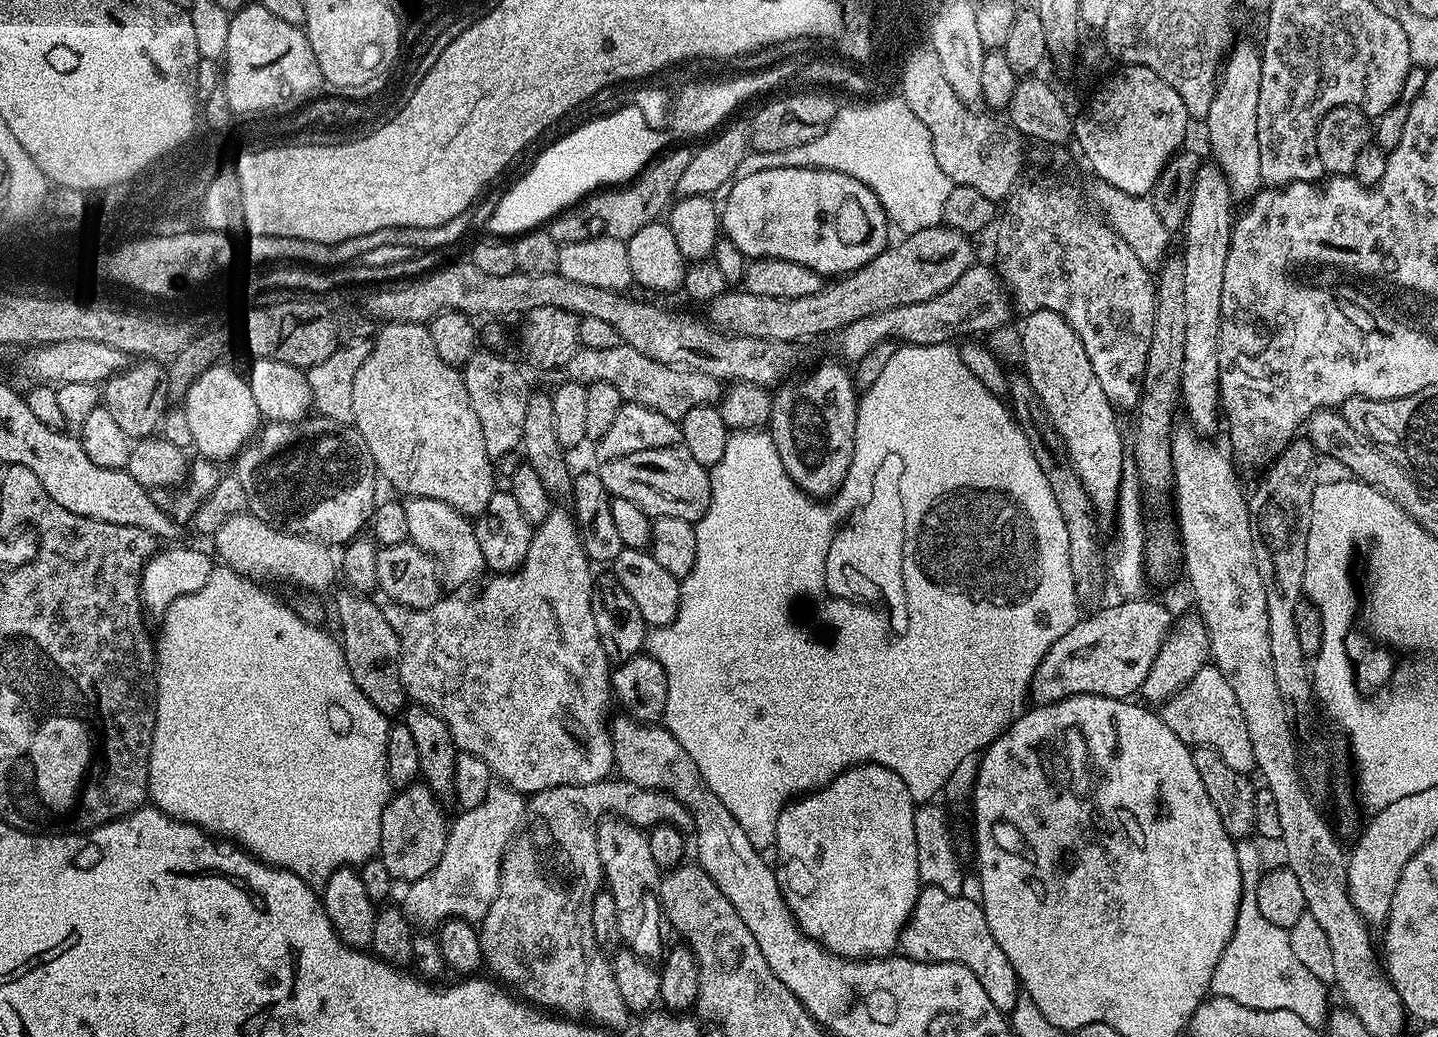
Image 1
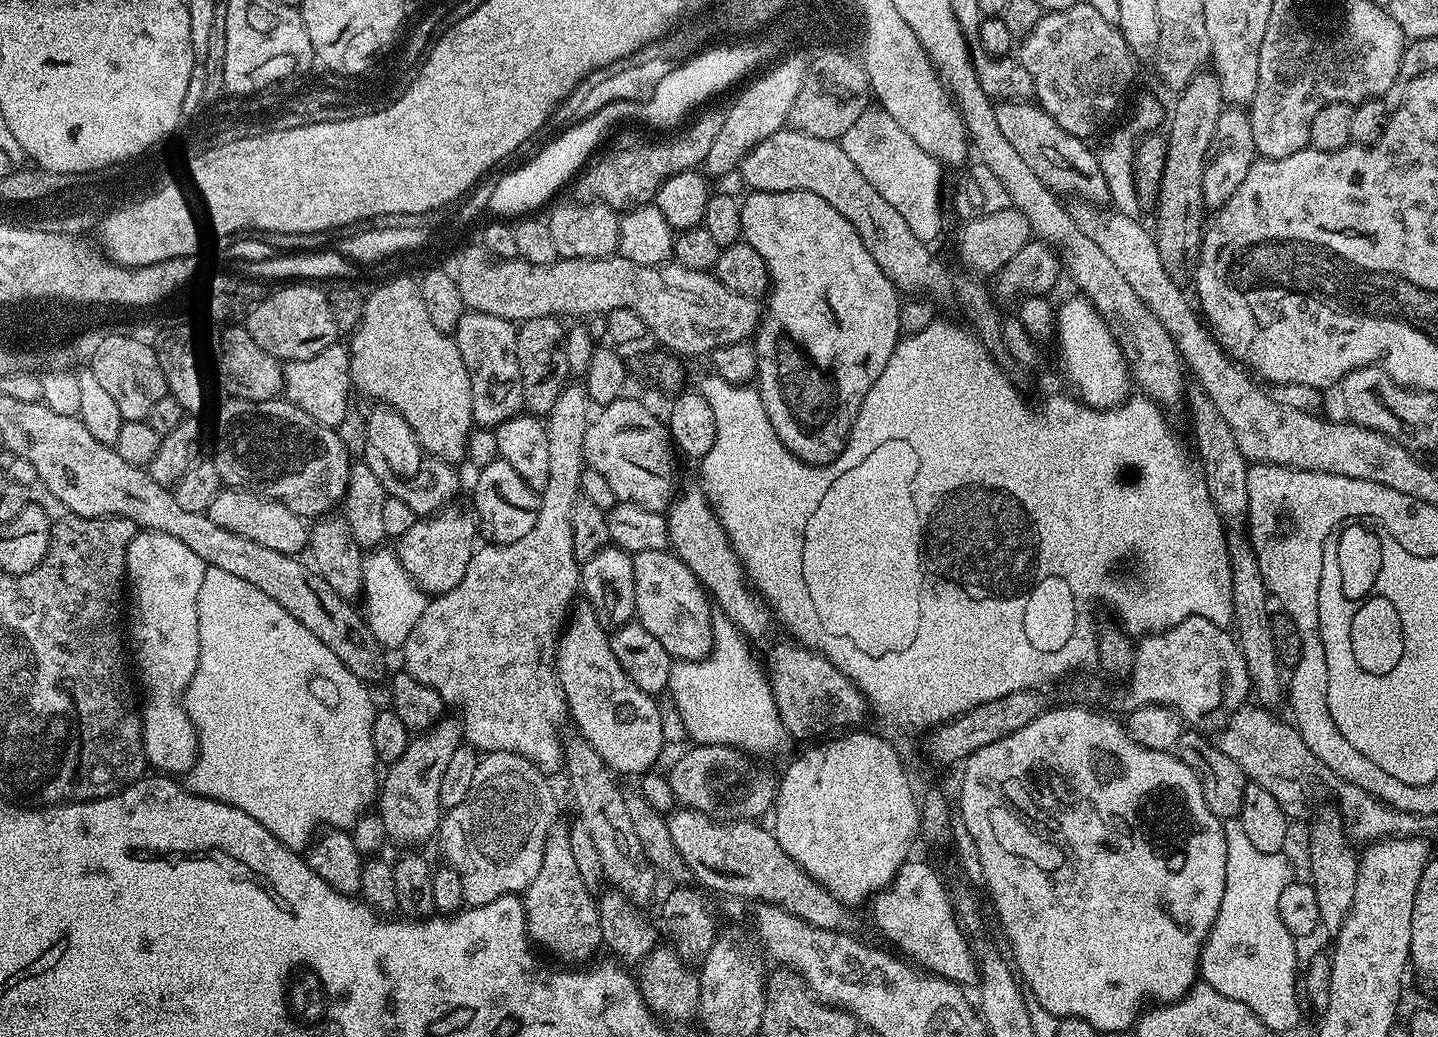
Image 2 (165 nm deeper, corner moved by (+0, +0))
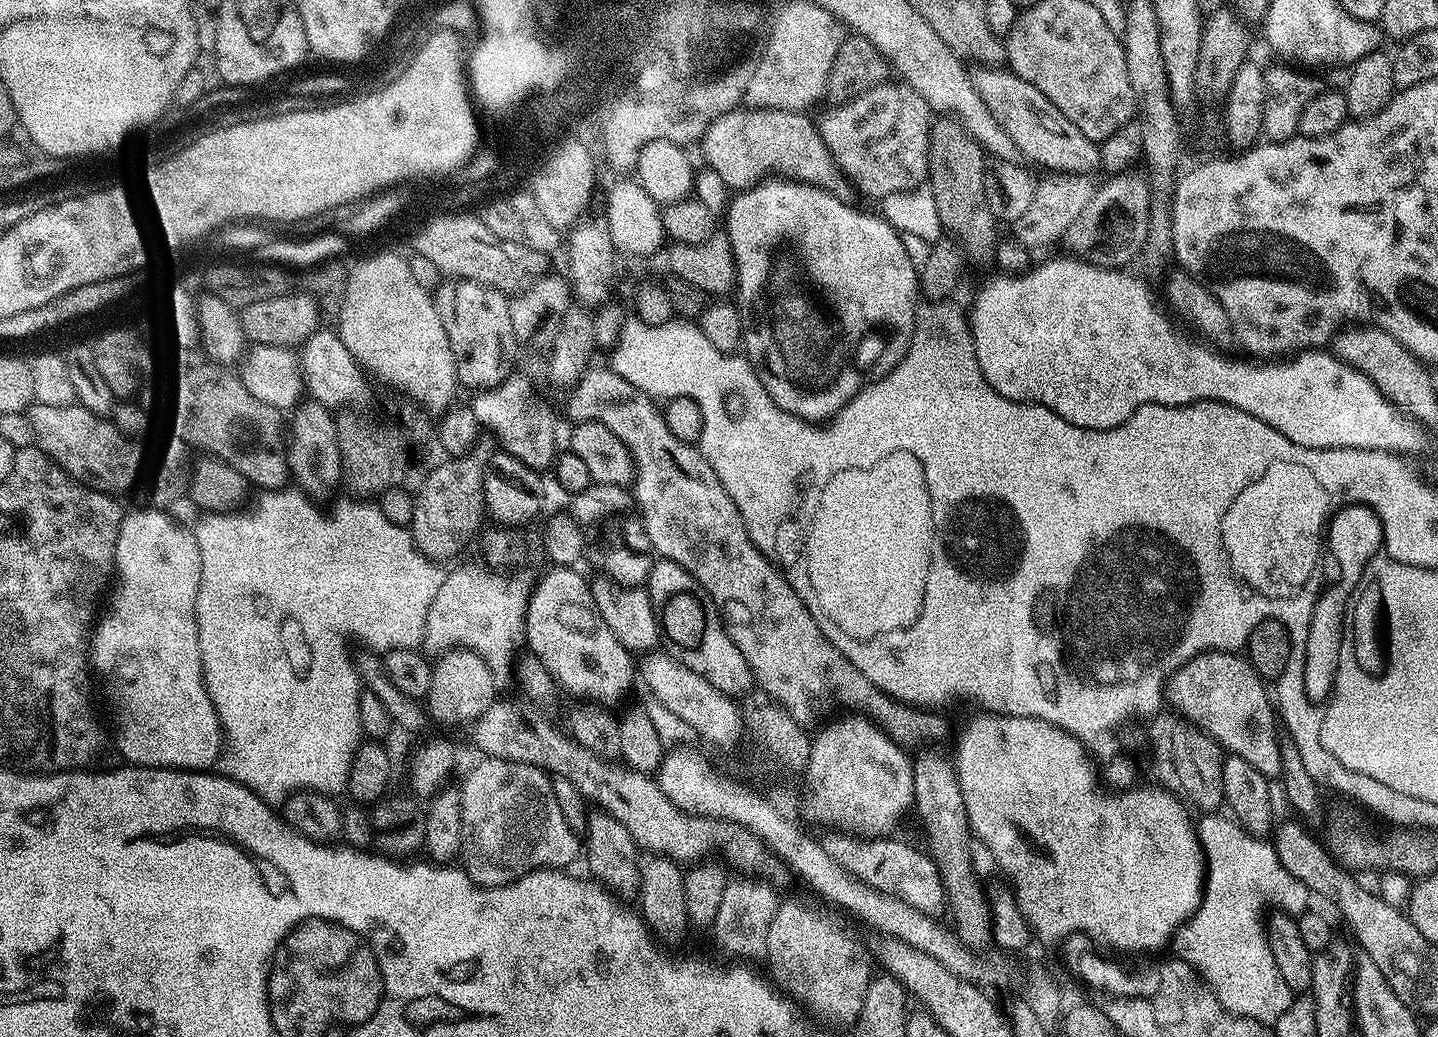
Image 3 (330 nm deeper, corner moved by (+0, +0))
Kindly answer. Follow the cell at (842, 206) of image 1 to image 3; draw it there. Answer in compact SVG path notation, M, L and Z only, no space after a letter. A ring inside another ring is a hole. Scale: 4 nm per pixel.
M765 178L752 188L737 191L726 209L726 231L736 259L734 303L742 318L743 351L773 402L782 410L794 414L800 420L807 420L810 424L831 420L860 393L865 384L881 380L886 373L894 370L894 366L898 366L900 359L907 354L912 334L916 330L916 299L921 299L922 296L917 261L912 261L907 246L903 244L905 241L901 233L897 232L883 215L876 213L875 216L872 212L863 212L862 209L851 208L850 205L851 203L845 200L839 200L832 192L809 184L799 184L797 180ZM859 344L860 360L852 360L852 351Z

